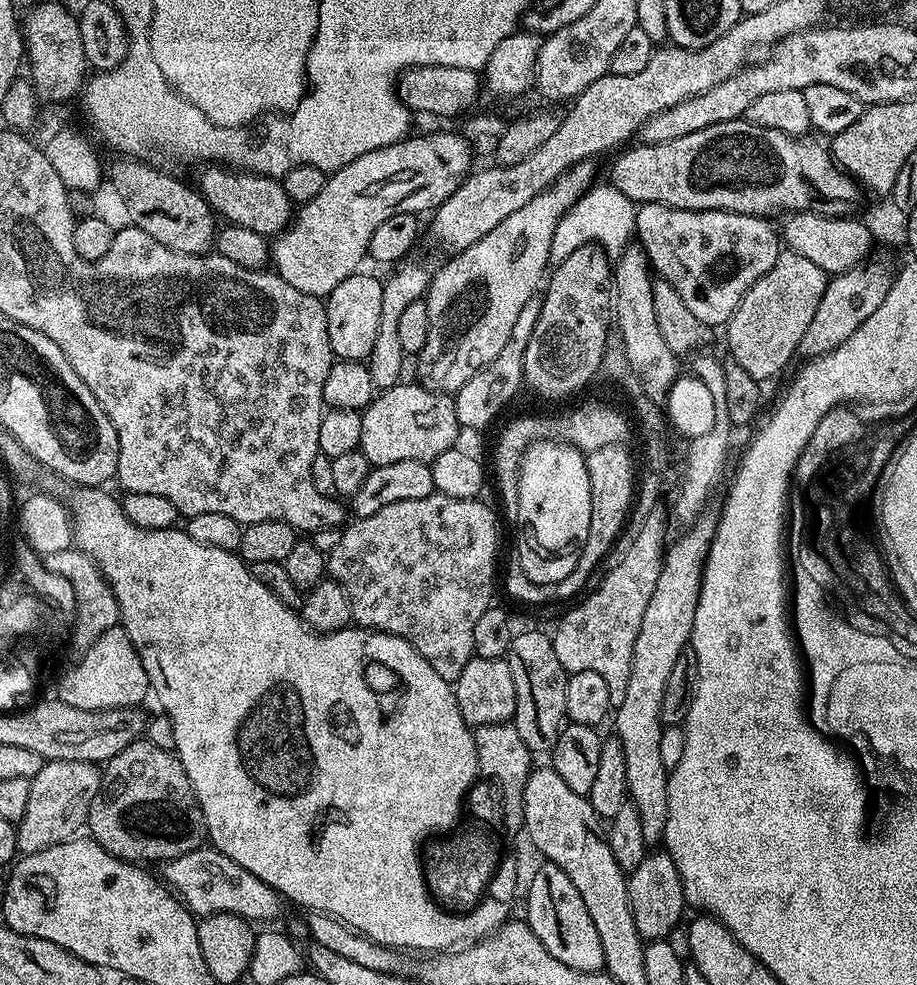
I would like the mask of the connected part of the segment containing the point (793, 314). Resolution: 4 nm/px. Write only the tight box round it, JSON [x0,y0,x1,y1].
[726,250,829,382]

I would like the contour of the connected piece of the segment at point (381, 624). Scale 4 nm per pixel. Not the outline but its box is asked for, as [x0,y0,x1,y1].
[326,491,500,682]

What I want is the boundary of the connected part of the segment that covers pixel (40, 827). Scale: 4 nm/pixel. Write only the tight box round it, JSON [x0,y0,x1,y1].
[16,760,102,856]

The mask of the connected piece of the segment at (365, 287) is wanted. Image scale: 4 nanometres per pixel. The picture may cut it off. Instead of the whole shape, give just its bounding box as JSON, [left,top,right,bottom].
[326,274,382,361]

